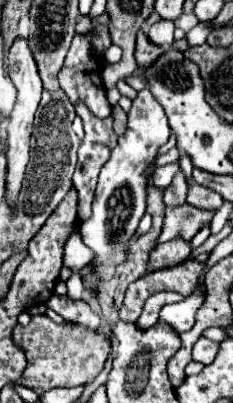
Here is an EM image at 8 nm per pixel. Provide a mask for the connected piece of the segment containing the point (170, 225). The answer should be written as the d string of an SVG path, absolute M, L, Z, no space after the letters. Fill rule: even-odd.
M180 204L180 206L166 206L166 216L164 216L164 226L162 234L158 236L158 244L168 242L170 238L186 238L188 242L200 232L204 226L210 224L214 216L214 210L198 210L196 206L190 204Z

